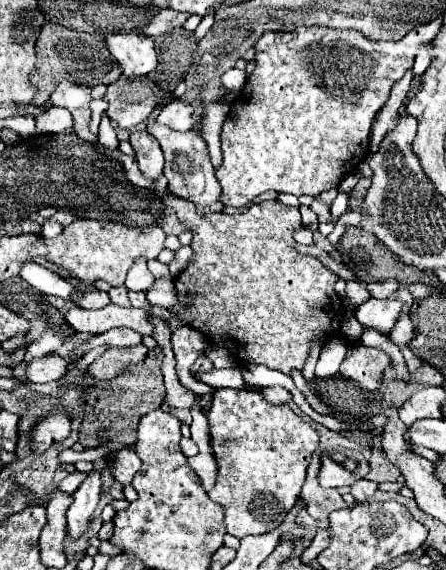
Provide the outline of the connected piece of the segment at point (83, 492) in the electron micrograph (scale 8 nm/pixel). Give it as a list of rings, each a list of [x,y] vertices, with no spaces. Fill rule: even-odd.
[[[103,455],[101,459],[93,461],[93,471],[87,473],[87,479],[79,485],[79,489],[73,493],[73,503],[67,509],[67,531],[71,537],[83,535],[87,529],[87,523],[91,521],[91,515],[99,503],[101,493],[101,473],[103,467],[107,467],[109,455]]]

